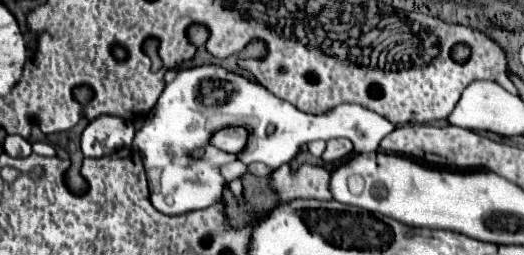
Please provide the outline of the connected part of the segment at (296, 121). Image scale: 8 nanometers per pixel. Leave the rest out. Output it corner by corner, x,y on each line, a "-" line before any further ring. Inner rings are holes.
219,65
179,69
175,79
163,89
147,119
149,121
145,121
145,125
135,133
133,145
143,157
151,203
165,215
181,215
215,203
225,187
219,167
229,161
239,159
247,165
261,161
267,167
277,169
283,163
289,163
301,145
317,139
327,141
331,137
347,137
355,145
357,153
373,153
377,151
381,139
395,129
395,125
385,117
361,105
339,105
323,115
303,113
291,103
275,97
261,83
227,71
-
229,125
243,125
251,135
247,147
237,155
225,153
211,145
211,135
-
197,147
205,149
205,157
197,161
189,159
189,153

